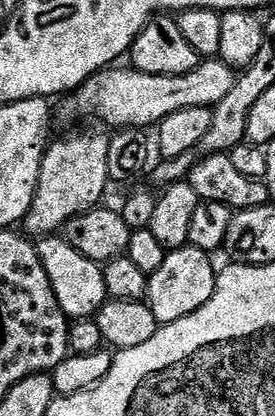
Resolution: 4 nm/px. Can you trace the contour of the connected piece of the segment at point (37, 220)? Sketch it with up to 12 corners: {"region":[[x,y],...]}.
{"region":[[109,134],[66,135],[42,153],[31,236],[103,202]]}

